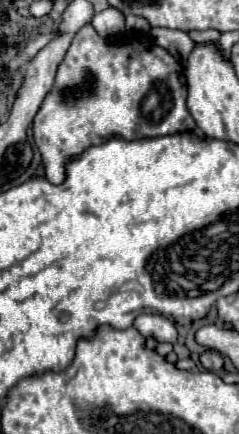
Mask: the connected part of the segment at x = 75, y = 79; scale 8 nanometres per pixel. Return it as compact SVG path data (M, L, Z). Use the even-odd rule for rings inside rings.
M92 25L82 27L78 35L74 35L72 45L58 67L56 83L52 91L46 95L34 117L34 143L42 153L46 179L52 185L62 185L66 179L66 165L70 159L82 155L86 149L94 145L102 145L110 139L150 139L158 135L174 135L182 131L196 129L196 123L186 107L186 77L184 67L162 47L154 45L148 35L122 35L118 39L102 39ZM94 73L96 85L86 93L72 93L64 97L64 89L76 89L84 85L84 75Z

